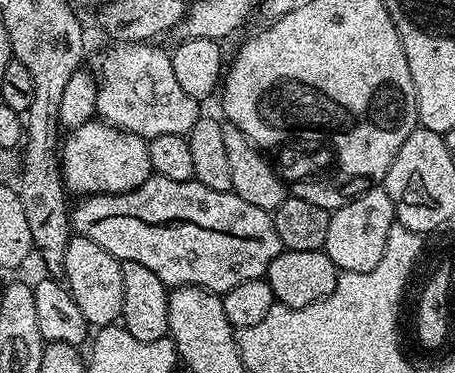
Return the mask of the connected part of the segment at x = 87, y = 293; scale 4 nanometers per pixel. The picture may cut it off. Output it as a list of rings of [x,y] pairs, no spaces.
[[[75,234],[70,240],[64,268],[64,286],[76,305],[80,305],[80,313],[84,313],[91,328],[109,327],[121,320],[124,305],[122,263],[112,257],[108,249],[100,249],[100,245],[96,245],[96,241],[92,241],[87,235]]]

